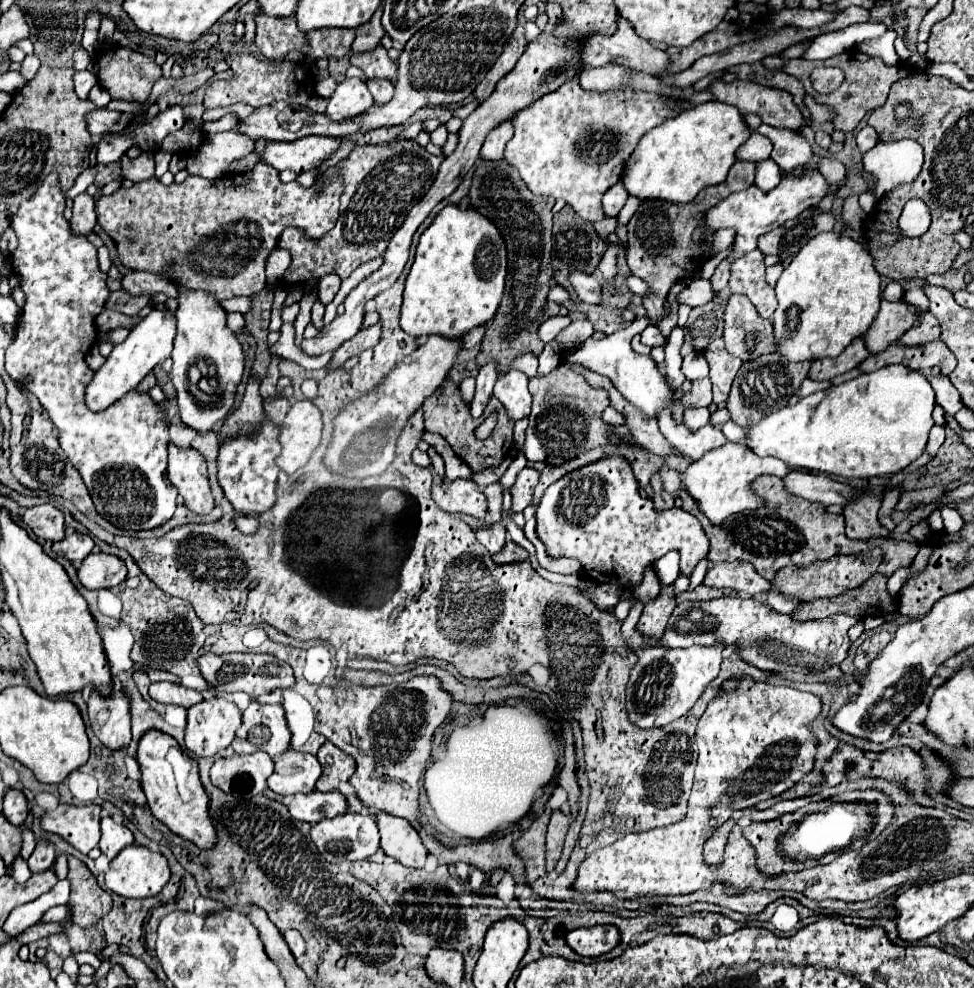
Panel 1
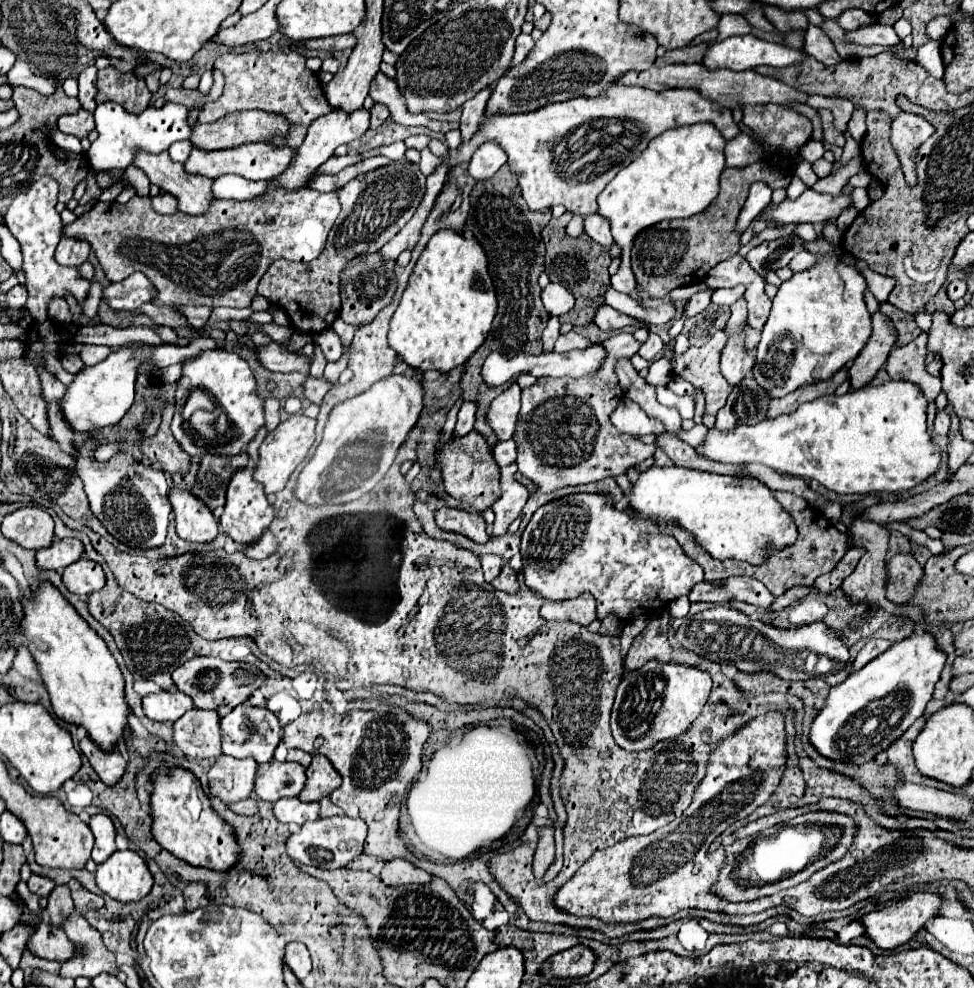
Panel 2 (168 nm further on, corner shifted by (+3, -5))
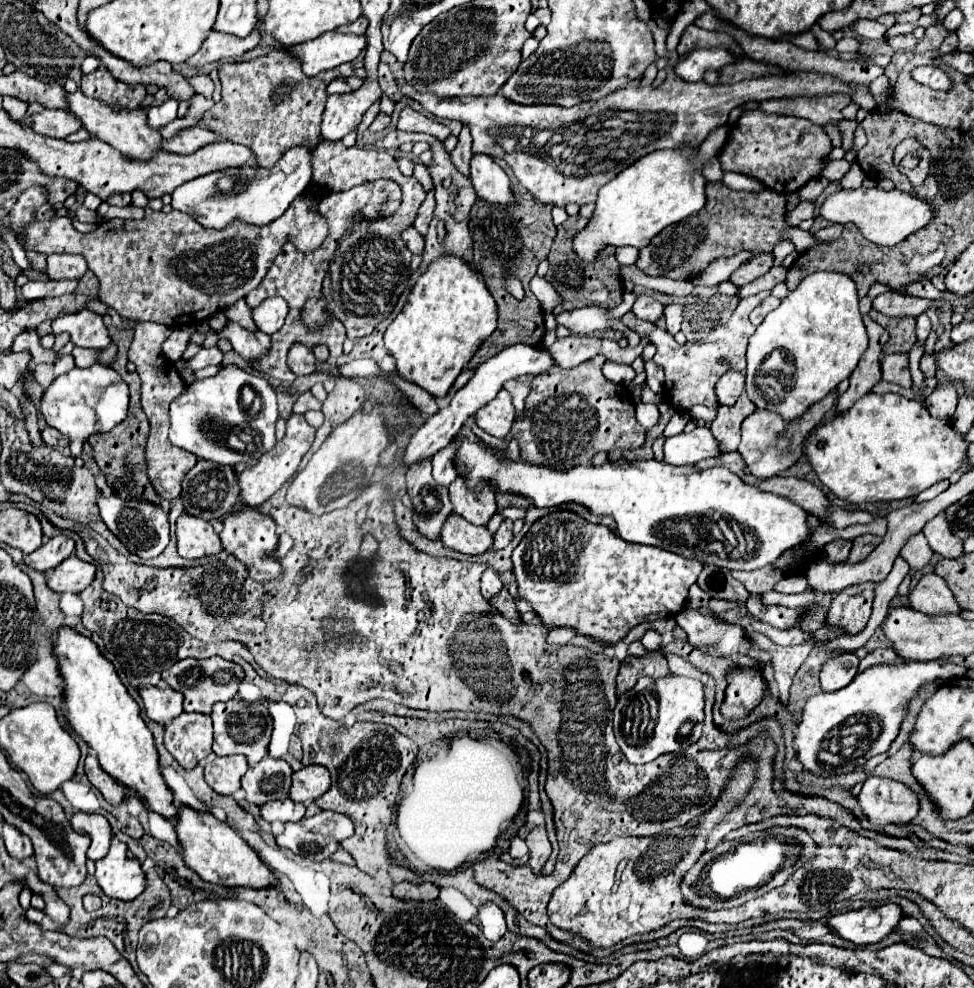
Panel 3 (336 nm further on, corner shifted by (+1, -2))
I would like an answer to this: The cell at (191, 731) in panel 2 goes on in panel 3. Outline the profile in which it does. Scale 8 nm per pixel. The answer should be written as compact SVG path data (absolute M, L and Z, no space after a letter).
M182 712L166 726L164 746L182 768L192 770L202 758L206 758L212 752L210 716Z

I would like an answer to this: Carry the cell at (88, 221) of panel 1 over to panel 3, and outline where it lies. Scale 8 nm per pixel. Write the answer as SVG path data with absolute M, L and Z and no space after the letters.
M50 254L46 258L46 276L50 280L80 280L88 270L82 256L72 254Z

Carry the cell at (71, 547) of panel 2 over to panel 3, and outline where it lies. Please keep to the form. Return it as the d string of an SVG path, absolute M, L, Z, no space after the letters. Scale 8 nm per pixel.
M60 534L60 536L54 536L50 540L46 540L32 554L26 554L24 556L24 564L34 568L34 570L48 572L48 570L56 568L62 560L72 556L72 552L74 552L74 540L64 536L64 534Z

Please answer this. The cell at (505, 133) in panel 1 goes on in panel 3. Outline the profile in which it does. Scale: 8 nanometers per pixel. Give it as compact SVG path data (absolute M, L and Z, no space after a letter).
M474 154L470 164L470 180L476 190L476 196L486 204L496 204L496 206L516 204L516 198L510 188L510 178L494 162L492 156Z

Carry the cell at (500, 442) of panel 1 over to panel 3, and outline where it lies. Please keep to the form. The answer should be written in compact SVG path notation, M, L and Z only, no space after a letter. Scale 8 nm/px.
M458 476L448 490L450 490L450 502L454 506L454 514L466 518L476 526L486 526L498 510L494 492L490 488L484 486L480 492L474 492L466 486L466 480L462 480L462 476Z

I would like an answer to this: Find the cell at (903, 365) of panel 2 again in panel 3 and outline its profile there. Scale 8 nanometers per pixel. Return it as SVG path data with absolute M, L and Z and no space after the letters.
M908 354L882 356L880 366L882 366L882 380L904 386L904 388L912 386L912 378L908 372Z

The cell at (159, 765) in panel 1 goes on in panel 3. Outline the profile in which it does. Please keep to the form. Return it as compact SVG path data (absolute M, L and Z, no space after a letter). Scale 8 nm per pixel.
M180 806L176 834L182 844L182 858L188 868L192 868L202 880L210 884L220 884L224 888L272 888L278 886L278 878L270 868L258 858L258 854L226 824L216 820L210 812L198 812L188 806Z

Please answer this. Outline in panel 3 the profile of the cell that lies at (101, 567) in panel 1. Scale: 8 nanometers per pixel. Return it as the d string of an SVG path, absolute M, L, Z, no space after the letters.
M70 556L62 564L58 564L54 570L50 570L46 584L58 594L62 592L78 594L94 580L94 572L96 572L94 564L88 564L76 556Z

